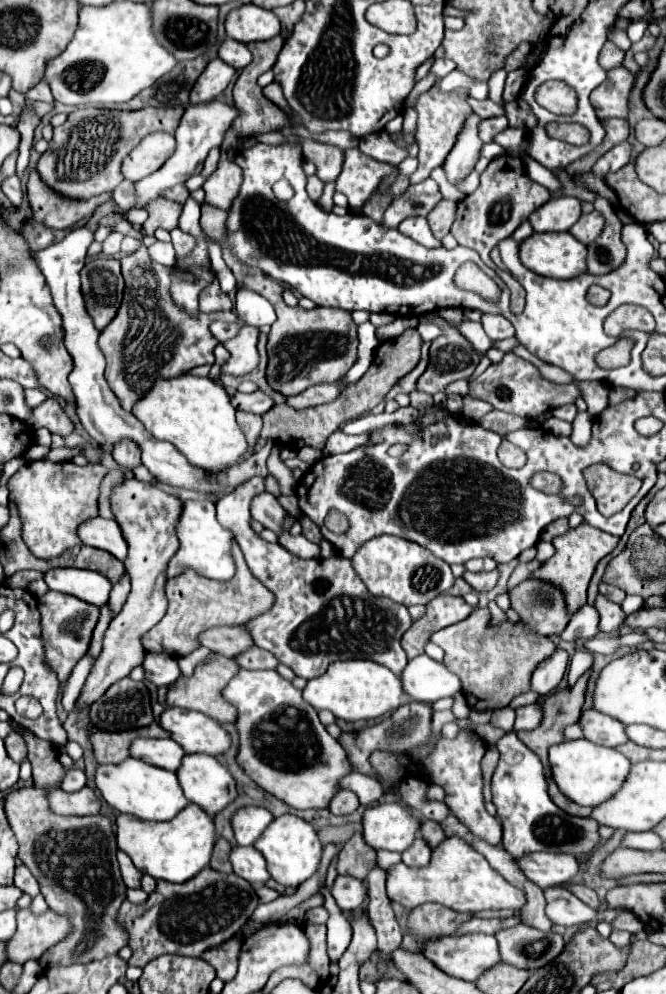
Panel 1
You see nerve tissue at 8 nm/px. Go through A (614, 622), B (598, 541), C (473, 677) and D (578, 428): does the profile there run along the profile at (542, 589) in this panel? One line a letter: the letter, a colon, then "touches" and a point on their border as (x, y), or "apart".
A: apart
B: touches (559, 589)
C: touches (534, 629)
D: apart

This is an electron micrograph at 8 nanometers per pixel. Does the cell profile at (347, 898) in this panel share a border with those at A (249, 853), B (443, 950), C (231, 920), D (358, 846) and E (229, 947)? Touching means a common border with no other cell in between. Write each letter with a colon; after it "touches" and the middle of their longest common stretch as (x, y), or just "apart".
A: apart
B: apart
C: apart
D: touches (353, 877)
E: apart

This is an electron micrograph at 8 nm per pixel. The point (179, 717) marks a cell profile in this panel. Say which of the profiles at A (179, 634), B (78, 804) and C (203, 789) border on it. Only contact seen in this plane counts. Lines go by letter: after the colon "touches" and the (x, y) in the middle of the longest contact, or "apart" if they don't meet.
A: apart
B: apart
C: touches (203, 753)

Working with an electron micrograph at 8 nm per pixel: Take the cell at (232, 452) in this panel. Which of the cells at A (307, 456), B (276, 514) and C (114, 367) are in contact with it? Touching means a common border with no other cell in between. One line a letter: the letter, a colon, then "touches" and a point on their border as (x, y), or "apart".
A: apart
B: apart
C: touches (153, 384)

